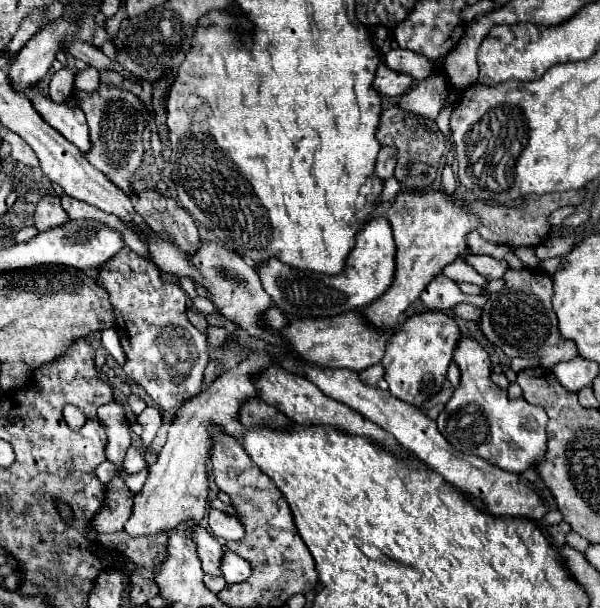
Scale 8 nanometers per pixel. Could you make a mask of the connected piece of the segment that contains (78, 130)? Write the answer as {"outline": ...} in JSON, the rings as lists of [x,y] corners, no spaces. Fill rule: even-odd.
{"outline":[[[37,87],[31,89],[33,91],[33,107],[37,109],[37,113],[49,121],[49,125],[53,129],[57,129],[61,135],[65,135],[73,145],[79,147],[81,153],[87,153],[91,149],[91,141],[89,141],[89,127],[85,121],[85,113],[81,109],[73,109],[67,103],[53,103],[49,97],[41,95]]]}

